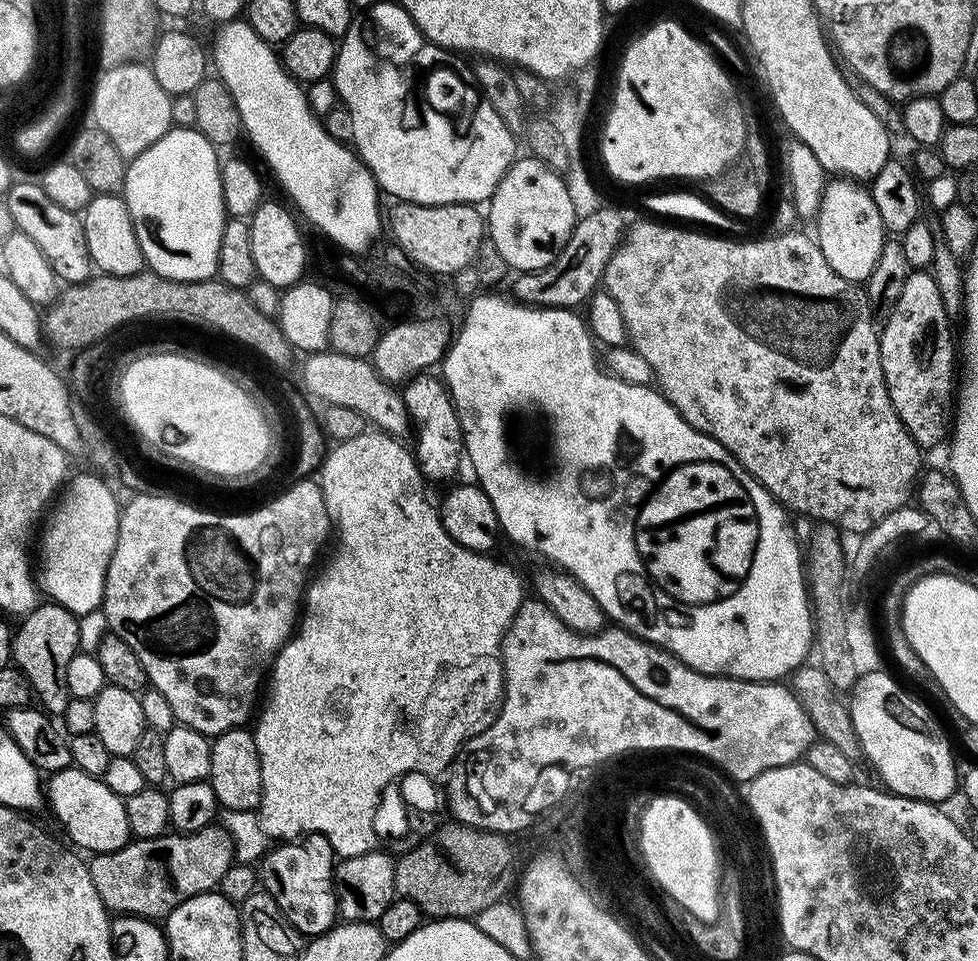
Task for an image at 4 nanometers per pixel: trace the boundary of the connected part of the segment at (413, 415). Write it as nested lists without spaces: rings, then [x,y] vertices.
[[[417,374],[403,385],[402,395],[411,427],[416,432],[414,455],[425,481],[448,480],[460,468],[465,455],[464,431],[448,392],[448,386],[439,375]]]

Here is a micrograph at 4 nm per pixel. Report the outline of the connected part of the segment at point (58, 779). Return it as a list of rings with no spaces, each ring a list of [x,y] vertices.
[[[74,767],[51,773],[46,780],[46,804],[49,809],[52,807],[57,822],[64,827],[65,834],[69,836],[67,839],[77,849],[85,848],[80,849],[85,853],[115,854],[129,843],[130,826],[126,822],[124,800],[114,794],[114,790],[110,790],[99,776],[91,776]]]

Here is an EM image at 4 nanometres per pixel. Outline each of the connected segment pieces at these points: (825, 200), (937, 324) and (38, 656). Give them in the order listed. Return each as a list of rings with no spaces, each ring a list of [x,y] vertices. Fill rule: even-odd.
[[[851,178],[829,179],[814,217],[814,239],[820,245],[826,262],[830,262],[842,278],[853,282],[867,281],[886,239],[884,223],[882,218],[878,218],[878,206],[874,206],[872,192],[864,188],[867,187],[863,183]]]
[[[912,270],[902,286],[902,294],[892,308],[887,309],[888,321],[882,324],[878,335],[882,354],[882,374],[886,378],[886,390],[894,410],[904,423],[905,430],[912,435],[921,449],[928,450],[935,444],[945,443],[950,432],[950,413],[954,408],[954,381],[958,376],[958,366],[953,361],[958,358],[958,348],[952,345],[952,328],[942,294],[938,294],[938,282],[934,282],[931,271]]]
[[[40,602],[33,612],[27,613],[19,621],[19,624],[20,629],[18,627],[15,629],[12,638],[11,663],[28,679],[28,685],[32,687],[33,697],[37,701],[45,700],[48,704],[58,703],[57,705],[67,701],[69,695],[66,670],[70,670],[70,662],[80,651],[78,617],[61,604]]]

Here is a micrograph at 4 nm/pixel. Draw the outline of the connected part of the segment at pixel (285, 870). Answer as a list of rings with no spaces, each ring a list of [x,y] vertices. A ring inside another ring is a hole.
[[[313,832],[295,842],[280,842],[269,847],[258,861],[258,880],[301,937],[321,936],[337,923],[334,853],[322,834]]]

